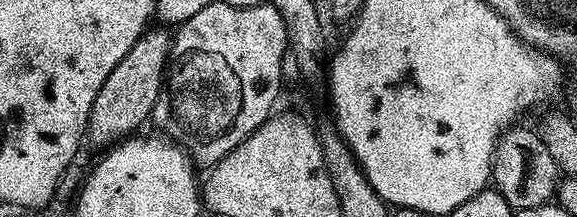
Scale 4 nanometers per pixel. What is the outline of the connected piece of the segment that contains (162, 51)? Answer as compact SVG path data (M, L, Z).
M147 30L131 47L126 57L111 70L91 107L85 136L88 142L106 147L133 134L155 112L163 91L167 62L171 56L172 37L169 33Z

